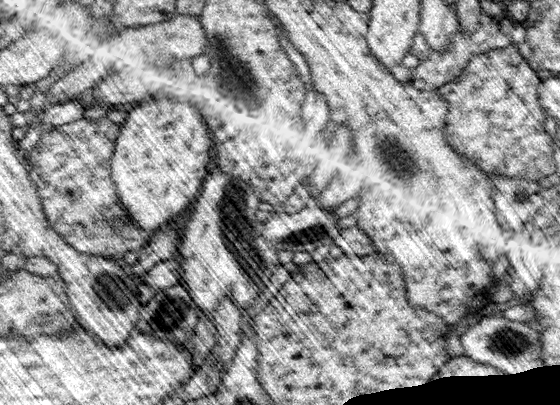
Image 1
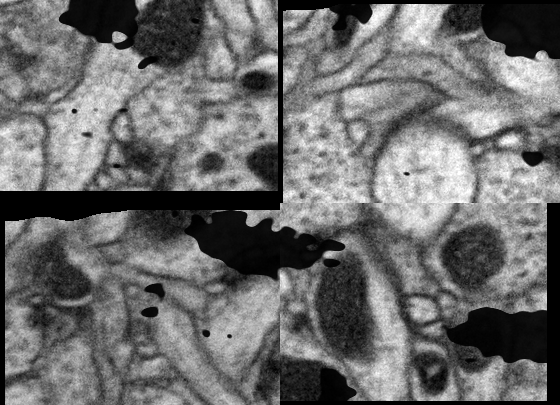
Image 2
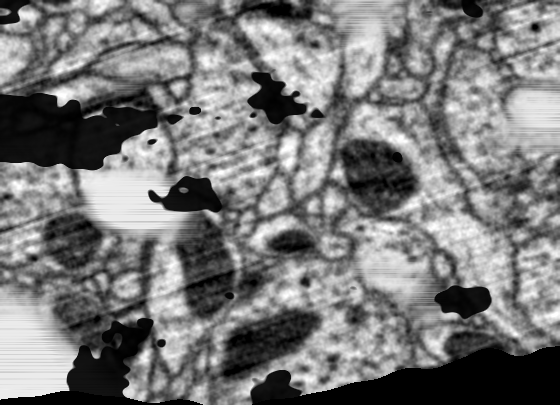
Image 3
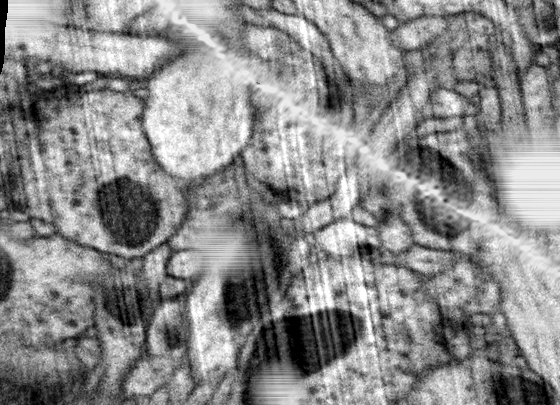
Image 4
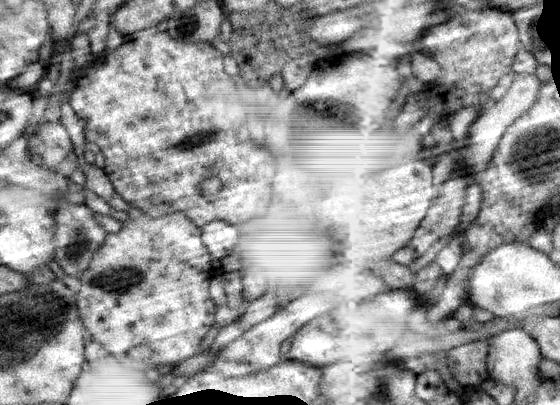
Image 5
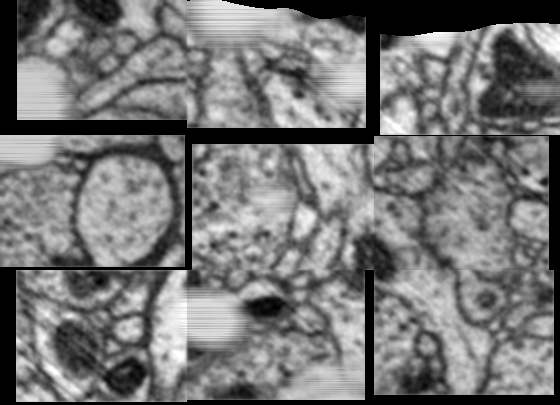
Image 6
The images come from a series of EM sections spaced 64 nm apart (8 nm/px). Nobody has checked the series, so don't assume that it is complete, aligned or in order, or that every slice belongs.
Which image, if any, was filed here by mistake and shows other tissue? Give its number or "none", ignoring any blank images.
5

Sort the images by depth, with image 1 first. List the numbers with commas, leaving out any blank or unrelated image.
1, 6, 3, 2, 4

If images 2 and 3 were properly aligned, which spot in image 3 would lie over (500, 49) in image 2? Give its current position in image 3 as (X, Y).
(26, 29)

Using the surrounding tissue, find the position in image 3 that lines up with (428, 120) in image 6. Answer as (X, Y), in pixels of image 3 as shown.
(398, 19)

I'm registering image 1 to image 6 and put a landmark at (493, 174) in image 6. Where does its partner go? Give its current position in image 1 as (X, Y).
(513, 57)

